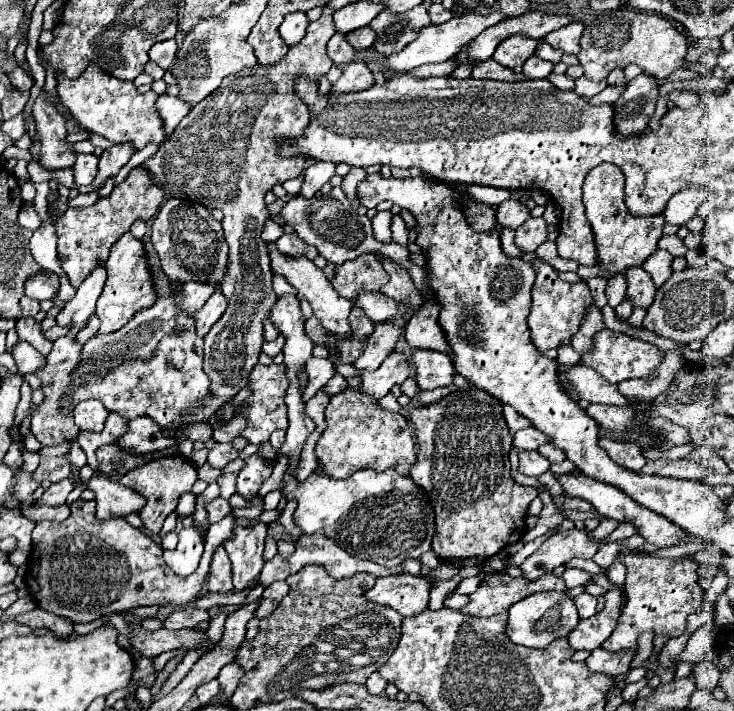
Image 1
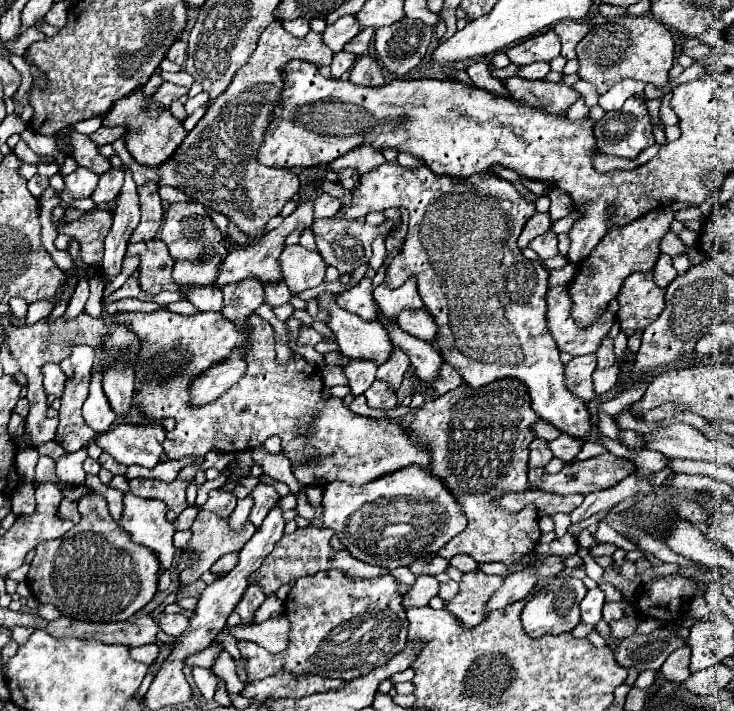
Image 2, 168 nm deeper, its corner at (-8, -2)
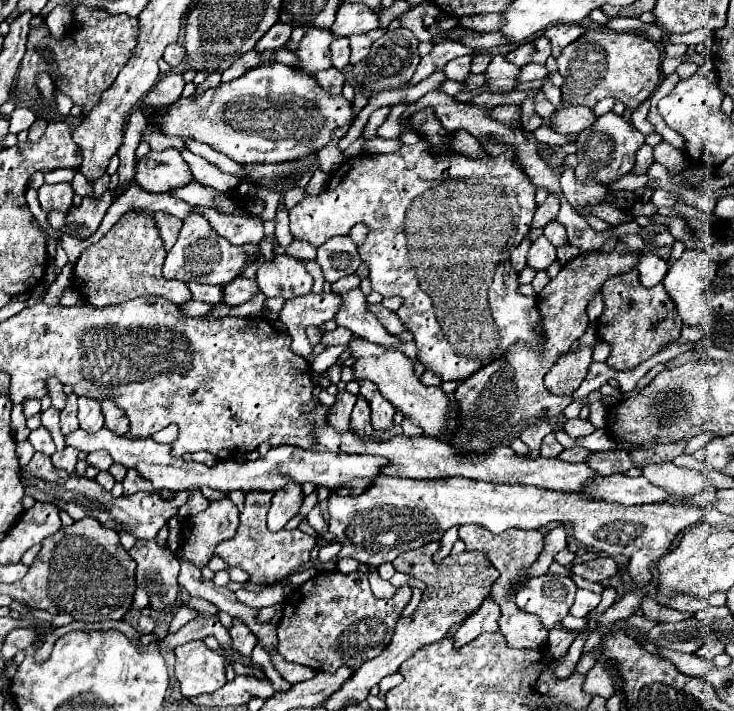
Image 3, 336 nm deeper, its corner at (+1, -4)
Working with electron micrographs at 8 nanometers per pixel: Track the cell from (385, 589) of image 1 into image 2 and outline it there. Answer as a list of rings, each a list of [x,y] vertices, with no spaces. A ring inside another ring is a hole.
[[[418,577],[416,583],[410,587],[408,595],[404,597],[404,607],[420,607],[420,605],[428,605],[428,601],[438,595],[438,581],[434,577]]]

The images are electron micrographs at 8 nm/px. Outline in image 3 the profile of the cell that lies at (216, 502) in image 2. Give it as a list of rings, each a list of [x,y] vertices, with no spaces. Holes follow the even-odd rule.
[[[191,489],[189,501],[183,507],[179,507],[179,517],[191,517],[191,515],[195,515],[199,511],[205,511],[207,503],[209,503],[209,499],[205,499],[199,489]]]

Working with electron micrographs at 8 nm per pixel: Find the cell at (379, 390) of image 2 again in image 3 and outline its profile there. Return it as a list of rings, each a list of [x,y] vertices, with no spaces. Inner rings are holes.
[[[357,395],[357,403],[355,403],[353,413],[351,413],[351,429],[361,433],[361,435],[373,433],[371,409],[369,409],[369,403],[367,403],[367,399],[363,395]]]

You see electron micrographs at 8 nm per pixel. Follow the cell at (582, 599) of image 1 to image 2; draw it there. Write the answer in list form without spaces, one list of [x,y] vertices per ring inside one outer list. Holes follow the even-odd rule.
[[[594,587],[586,593],[582,599],[580,611],[582,611],[582,621],[596,625],[602,619],[602,607],[604,607],[604,591],[600,587]]]

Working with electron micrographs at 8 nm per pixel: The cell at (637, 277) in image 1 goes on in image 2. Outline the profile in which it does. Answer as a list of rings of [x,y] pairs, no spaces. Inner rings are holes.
[[[652,271],[632,273],[620,287],[616,301],[620,305],[616,321],[626,337],[632,337],[634,333],[644,333],[664,311],[664,289],[652,281]]]

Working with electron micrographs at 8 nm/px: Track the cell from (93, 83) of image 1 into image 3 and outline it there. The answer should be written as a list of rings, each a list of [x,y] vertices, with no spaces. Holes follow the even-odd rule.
[[[149,151],[135,163],[135,183],[149,193],[165,193],[171,187],[187,185],[193,179],[181,151]]]

